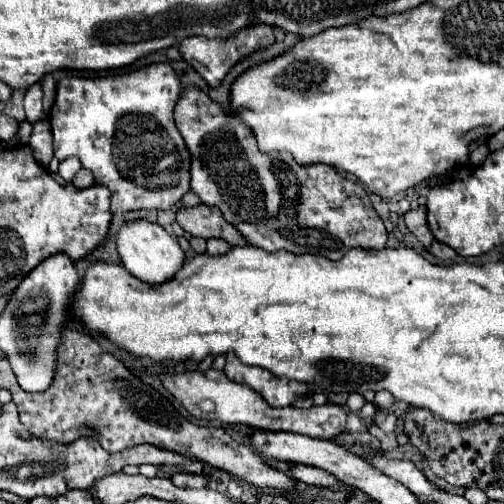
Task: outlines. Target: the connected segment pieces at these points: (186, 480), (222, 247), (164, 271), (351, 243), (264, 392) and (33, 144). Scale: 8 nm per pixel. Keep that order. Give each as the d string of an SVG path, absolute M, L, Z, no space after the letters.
M176 472L170 476L172 484L174 486L182 486L182 488L204 488L208 478L202 474L202 476L196 476L196 474L188 474L188 472Z
M212 238L212 240L208 240L208 254L210 256L222 256L222 254L226 254L226 252L230 252L230 244L226 244L224 240L216 240L216 238Z
M138 220L138 222L128 222L120 228L118 232L118 252L122 256L122 262L126 270L148 284L164 284L172 280L184 266L186 254L180 248L178 240L170 236L162 226L152 224L148 220Z
M186 88L184 90L184 96L178 102L178 106L176 106L176 124L178 124L178 130L184 136L184 140L188 144L188 150L192 154L192 170L190 170L192 172L192 192L196 192L200 196L202 204L218 208L226 216L226 220L230 220L230 224L234 224L238 230L242 230L244 238L252 246L258 246L258 248L262 248L266 252L288 250L292 254L314 254L314 256L324 256L328 260L340 260L348 250L352 250L356 246L358 248L364 248L364 250L382 250L386 246L386 238L388 238L386 226L380 220L380 216L376 214L376 210L372 208L368 194L362 190L360 184L356 184L356 182L344 178L340 172L336 172L336 168L326 166L326 164L306 164L304 166L304 164L298 164L288 152L274 152L274 154L260 152L258 150L258 144L256 144L256 138L254 138L254 132L244 122L240 122L236 116L232 116L230 112L226 114L226 110L220 104L212 102L204 92L200 92L196 88Z
M234 352L226 354L224 372L232 382L246 384L252 390L256 390L274 408L284 408L294 404L296 398L306 394L308 388L304 382L292 382L288 378L278 378L272 372L262 370L258 366L246 366L238 360Z
M40 120L32 126L28 146L40 164L46 166L52 160L52 156L54 156L52 154L52 132L50 132L50 124L46 120Z

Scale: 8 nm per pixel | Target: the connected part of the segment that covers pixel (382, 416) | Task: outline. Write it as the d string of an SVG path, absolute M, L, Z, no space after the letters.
M380 410L380 412L374 416L374 422L378 422L378 428L384 430L384 432L394 432L394 430L396 430L396 416L394 416L392 412Z

